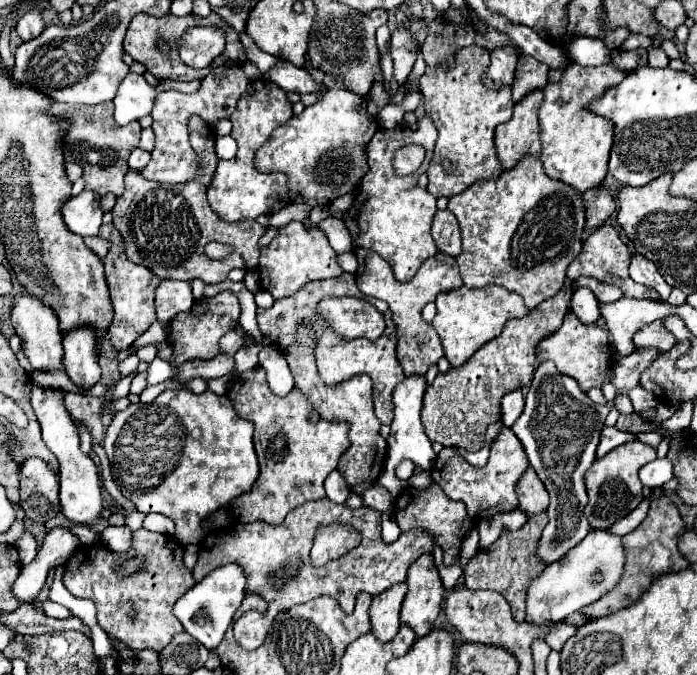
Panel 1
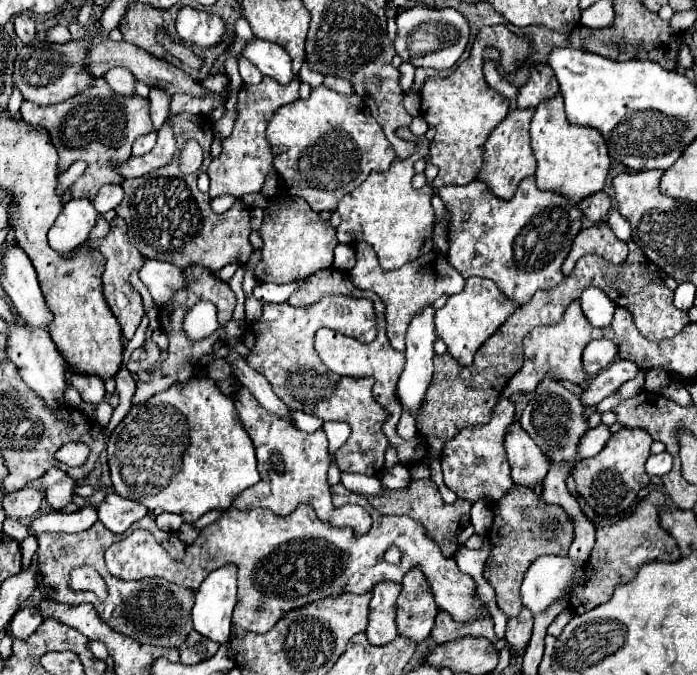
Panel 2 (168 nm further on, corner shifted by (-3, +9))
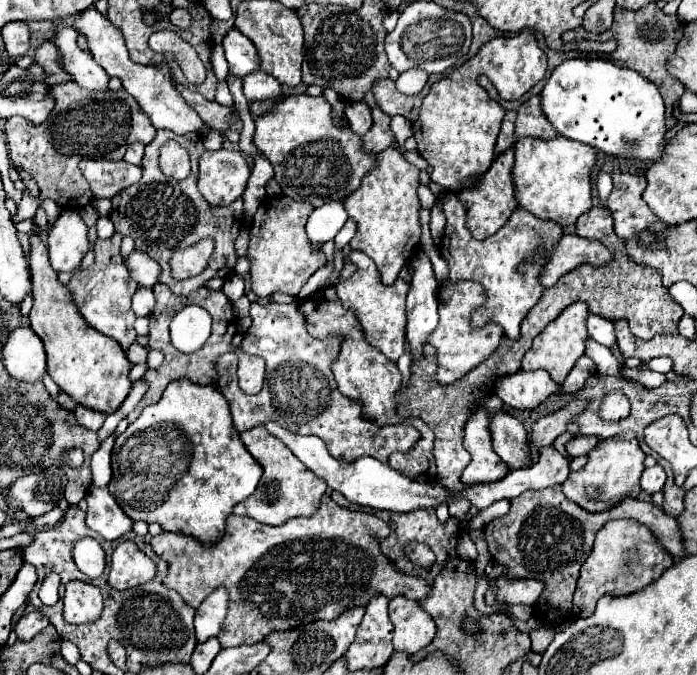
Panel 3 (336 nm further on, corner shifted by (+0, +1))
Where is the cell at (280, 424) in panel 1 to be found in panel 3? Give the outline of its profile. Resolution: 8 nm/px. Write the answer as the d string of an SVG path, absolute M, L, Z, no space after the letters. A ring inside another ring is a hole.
M263 425L243 431L241 441L245 443L245 447L253 455L253 459L263 467L263 475L261 475L261 481L259 481L255 493L251 497L247 497L247 501L237 503L233 513L247 515L265 525L283 525L287 519L293 519L293 517L311 517L317 511L321 497L325 495L325 489L327 489L325 479L321 479L313 471L309 471L291 453L291 449L285 447L273 435L269 435Z

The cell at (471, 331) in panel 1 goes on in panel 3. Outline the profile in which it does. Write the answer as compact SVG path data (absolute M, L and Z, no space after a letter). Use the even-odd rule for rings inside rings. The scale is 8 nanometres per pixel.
M473 281L461 283L445 283L439 287L439 325L429 337L429 343L437 349L437 381L441 385L449 385L485 361L503 339L503 329L497 323L487 323L483 327L473 327L473 313L485 303L485 289Z

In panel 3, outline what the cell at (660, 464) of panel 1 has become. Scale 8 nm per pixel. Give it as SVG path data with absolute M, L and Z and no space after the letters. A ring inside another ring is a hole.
M655 465L655 467L643 471L643 475L641 475L641 487L647 493L655 493L655 491L663 489L665 479L667 479L667 475L665 475L663 467L661 465Z

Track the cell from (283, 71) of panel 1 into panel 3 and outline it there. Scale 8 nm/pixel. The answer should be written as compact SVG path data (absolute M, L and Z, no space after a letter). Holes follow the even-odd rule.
M231 27L231 31L225 35L223 49L225 49L225 59L229 63L229 77L245 77L261 69L255 45L235 27Z

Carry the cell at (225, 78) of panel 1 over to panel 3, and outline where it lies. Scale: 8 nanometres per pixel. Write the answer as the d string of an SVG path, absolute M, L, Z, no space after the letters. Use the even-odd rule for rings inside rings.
M82 159L79 163L85 179L91 183L93 197L115 197L121 189L137 183L143 175L141 167L125 161L107 159Z

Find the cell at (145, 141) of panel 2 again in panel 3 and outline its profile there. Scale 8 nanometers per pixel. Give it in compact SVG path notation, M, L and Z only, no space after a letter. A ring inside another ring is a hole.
M133 143L133 145L129 145L129 149L127 149L127 153L125 153L123 159L127 163L131 163L131 165L141 165L143 151L145 151L145 145L143 143Z

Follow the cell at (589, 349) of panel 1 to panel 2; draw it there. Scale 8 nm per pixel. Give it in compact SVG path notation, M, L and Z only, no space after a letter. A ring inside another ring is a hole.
M572 301L560 323L550 327L536 327L524 337L524 367L508 381L502 395L512 397L518 391L534 391L540 379L552 375L554 379L568 379L576 385L584 385L588 375L582 369L582 351L592 339L600 339L602 329L592 327L580 311L580 301Z

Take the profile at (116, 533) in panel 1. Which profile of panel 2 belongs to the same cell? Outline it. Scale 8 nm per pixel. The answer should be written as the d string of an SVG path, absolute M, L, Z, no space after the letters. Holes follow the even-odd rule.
M100 485L100 491L106 493L106 499L96 507L98 519L112 531L112 533L126 533L126 529L148 515L148 509L136 501L120 497L112 487Z

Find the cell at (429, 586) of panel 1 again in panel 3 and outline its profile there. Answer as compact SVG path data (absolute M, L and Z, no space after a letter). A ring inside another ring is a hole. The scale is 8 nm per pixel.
M397 595L389 601L389 617L395 627L393 647L401 653L417 653L435 637L435 621L421 605L409 597Z

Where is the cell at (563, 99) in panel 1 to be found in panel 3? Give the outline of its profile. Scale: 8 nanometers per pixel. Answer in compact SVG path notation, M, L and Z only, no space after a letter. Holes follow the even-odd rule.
M561 135L553 139L521 137L515 143L515 169L513 181L517 189L517 201L523 209L541 219L553 219L567 227L577 221L579 215L591 209L591 169L597 163L593 147L577 141L569 141Z

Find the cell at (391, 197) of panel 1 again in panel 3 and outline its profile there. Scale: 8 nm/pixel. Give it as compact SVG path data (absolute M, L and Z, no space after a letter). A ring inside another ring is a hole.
M389 147L377 155L379 167L365 175L361 187L343 201L347 215L357 223L357 233L351 239L351 249L363 251L373 259L381 273L381 281L391 285L399 271L413 259L421 247L421 221L419 221L419 169L405 161L405 157Z

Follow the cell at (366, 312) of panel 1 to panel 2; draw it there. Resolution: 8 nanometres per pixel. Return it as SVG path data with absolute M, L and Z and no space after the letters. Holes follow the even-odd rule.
M324 297L310 309L298 309L288 303L266 303L262 317L254 321L242 337L244 345L250 349L250 355L244 359L252 369L270 381L272 391L282 397L288 409L316 415L322 421L344 421L352 427L348 441L338 449L336 463L340 471L378 475L384 467L384 455L388 449L388 439L382 431L388 413L372 399L374 379L340 377L340 381L334 383L336 377L326 373L326 365L320 361L312 345L314 333L320 327L330 327L363 343L370 343L377 335L372 301L352 297ZM336 299L344 299L344 305L338 305Z

